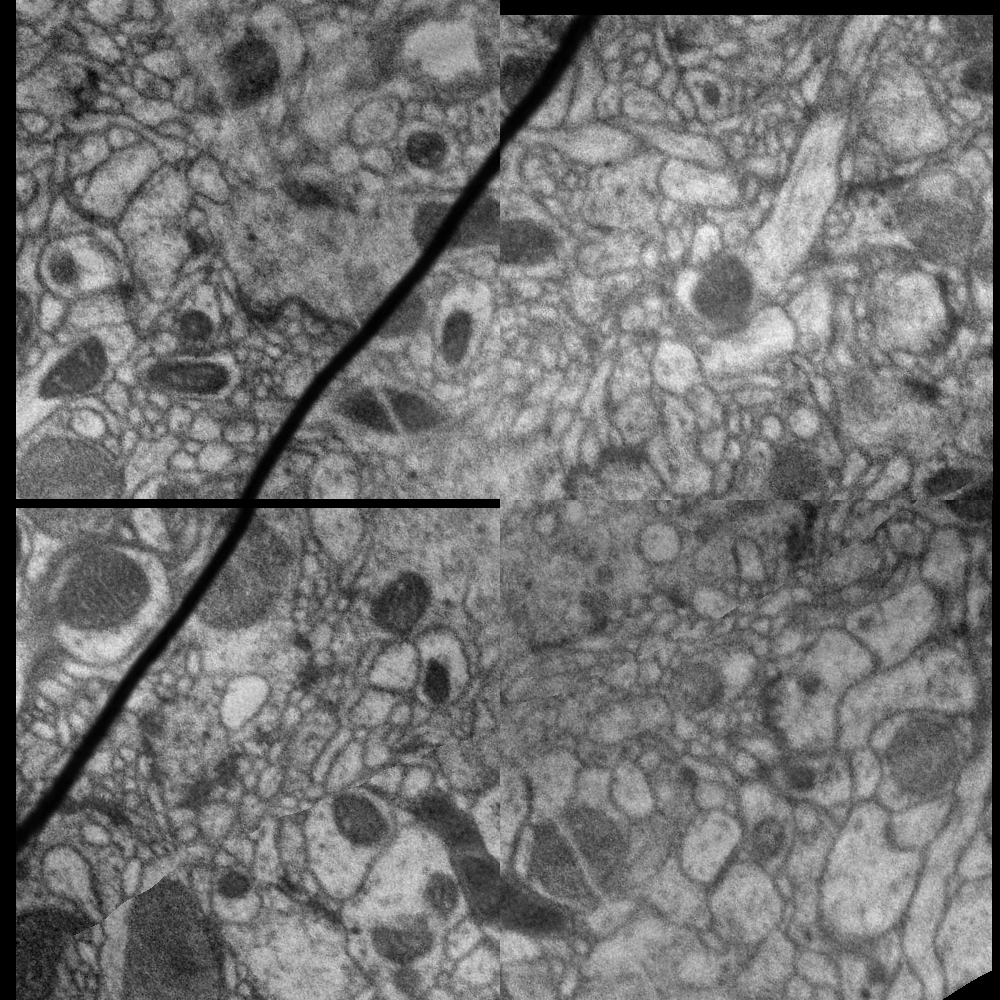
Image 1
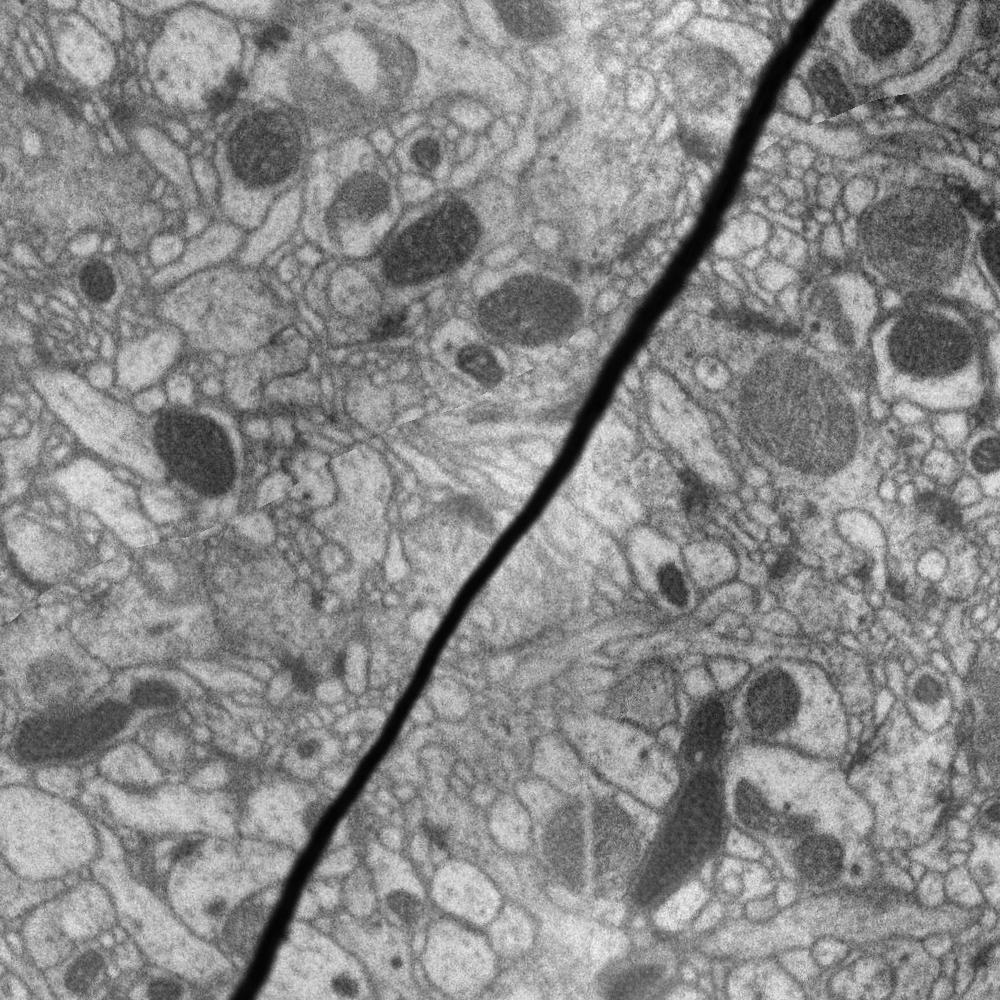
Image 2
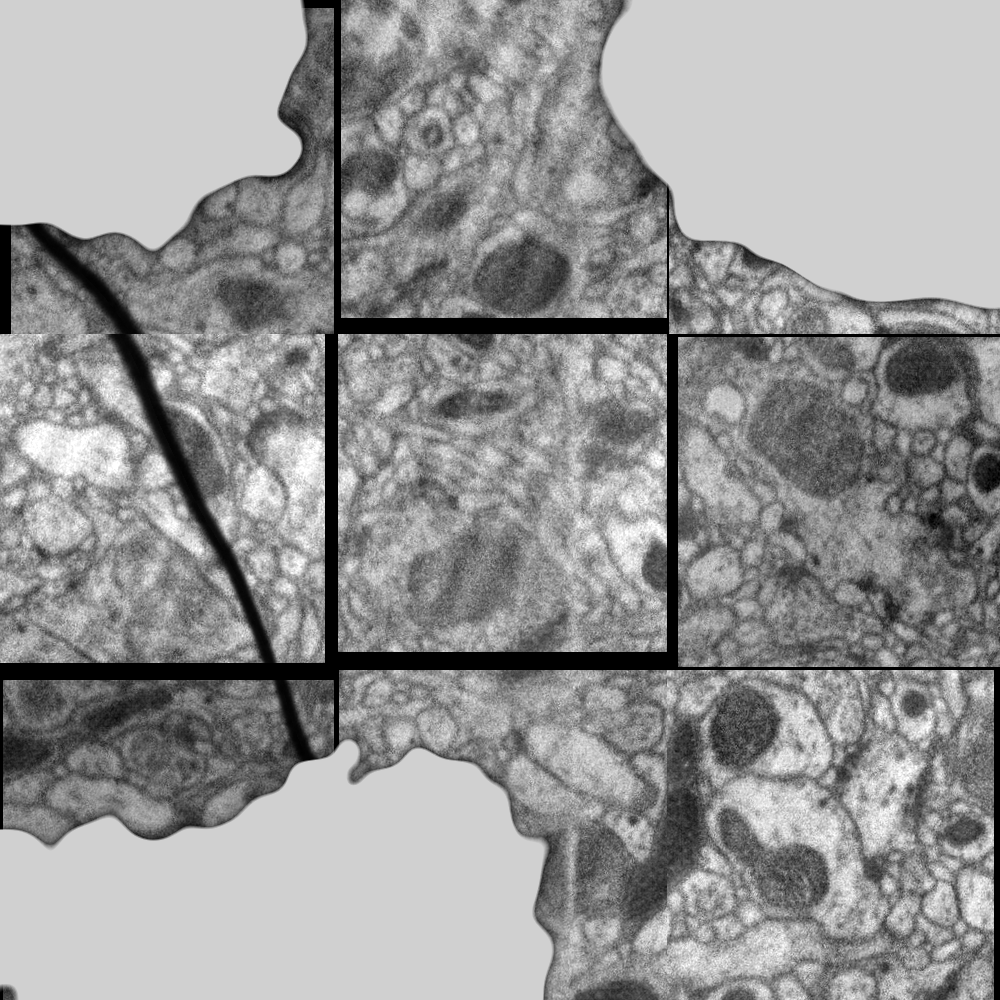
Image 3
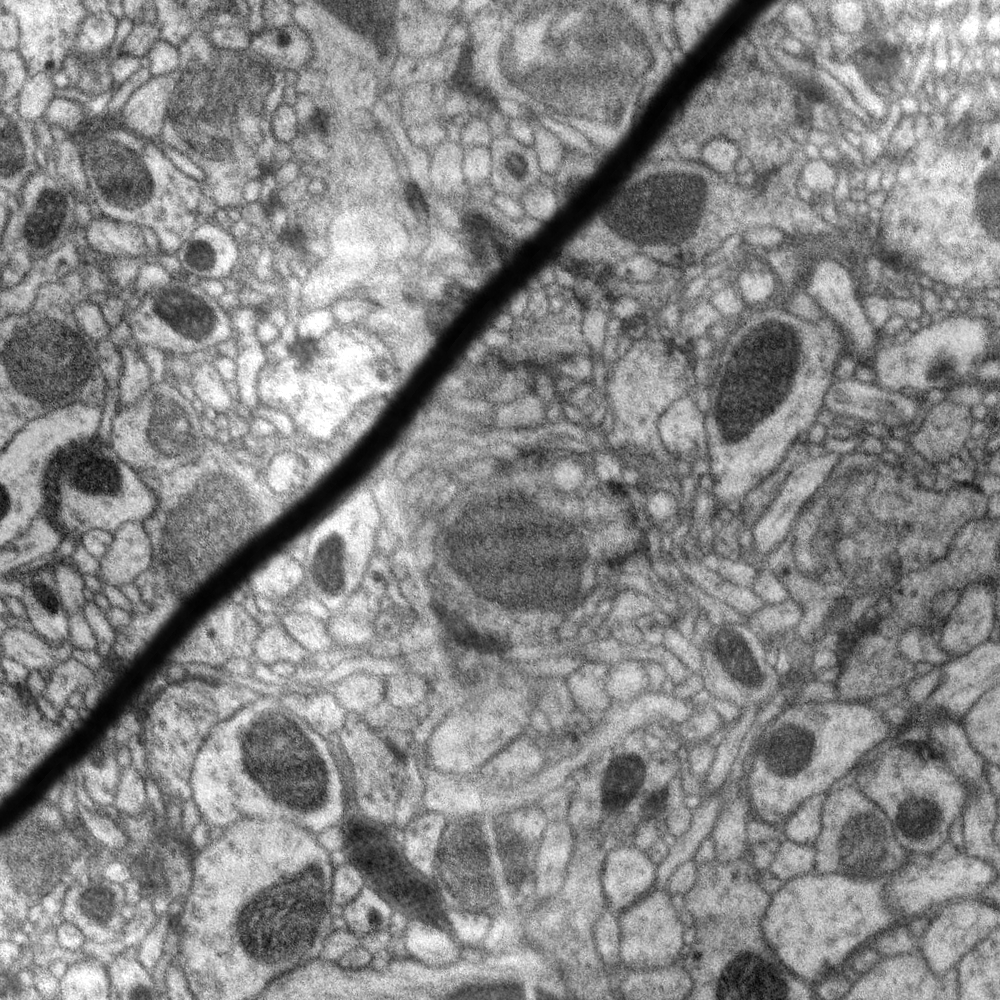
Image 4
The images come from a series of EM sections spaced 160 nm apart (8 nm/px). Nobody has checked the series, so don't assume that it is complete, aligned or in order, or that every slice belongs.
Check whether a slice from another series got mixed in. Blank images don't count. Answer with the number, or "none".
none

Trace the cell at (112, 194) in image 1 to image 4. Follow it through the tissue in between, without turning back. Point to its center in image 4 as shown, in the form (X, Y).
(146, 106)

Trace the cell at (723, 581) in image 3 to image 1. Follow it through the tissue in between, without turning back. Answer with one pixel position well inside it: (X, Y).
(394, 672)

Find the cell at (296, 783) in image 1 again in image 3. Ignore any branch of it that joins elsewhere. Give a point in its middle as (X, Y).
(800, 611)

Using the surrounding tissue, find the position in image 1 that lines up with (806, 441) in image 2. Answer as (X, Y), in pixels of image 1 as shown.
(237, 598)

